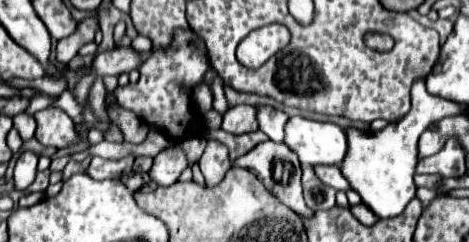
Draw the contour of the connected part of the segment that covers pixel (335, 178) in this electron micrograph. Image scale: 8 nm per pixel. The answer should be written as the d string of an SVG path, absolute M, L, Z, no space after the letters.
M313 166L315 174L335 190L349 190L349 182L343 178L339 166Z

